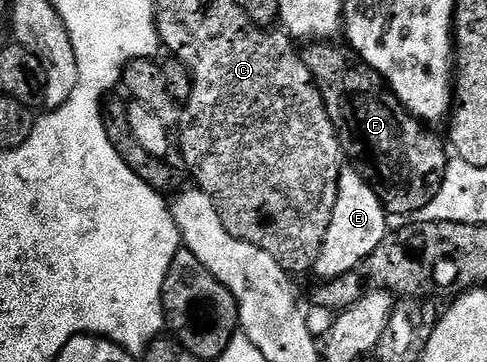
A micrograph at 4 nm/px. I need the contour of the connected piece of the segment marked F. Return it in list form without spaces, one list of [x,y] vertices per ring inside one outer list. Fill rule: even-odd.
[[[329,40],[314,41],[306,45],[309,47],[303,50],[303,57],[323,96],[325,111],[341,142],[342,151],[346,155],[357,153],[359,157],[365,158],[366,164],[373,169],[374,175],[369,178],[369,183],[375,196],[379,196],[385,206],[386,214],[417,216],[439,192],[451,159],[450,151],[442,135],[440,138],[433,131],[436,129],[430,128],[421,119],[410,114],[408,108],[393,95],[393,91],[386,87],[385,79],[380,74],[362,64],[348,45],[332,46],[333,44]]]

